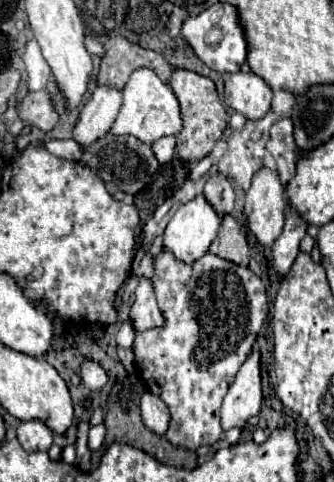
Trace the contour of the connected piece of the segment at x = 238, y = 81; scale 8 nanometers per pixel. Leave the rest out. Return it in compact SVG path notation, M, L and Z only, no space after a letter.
M232 73L226 77L224 101L246 119L262 119L270 111L272 89L256 73Z

